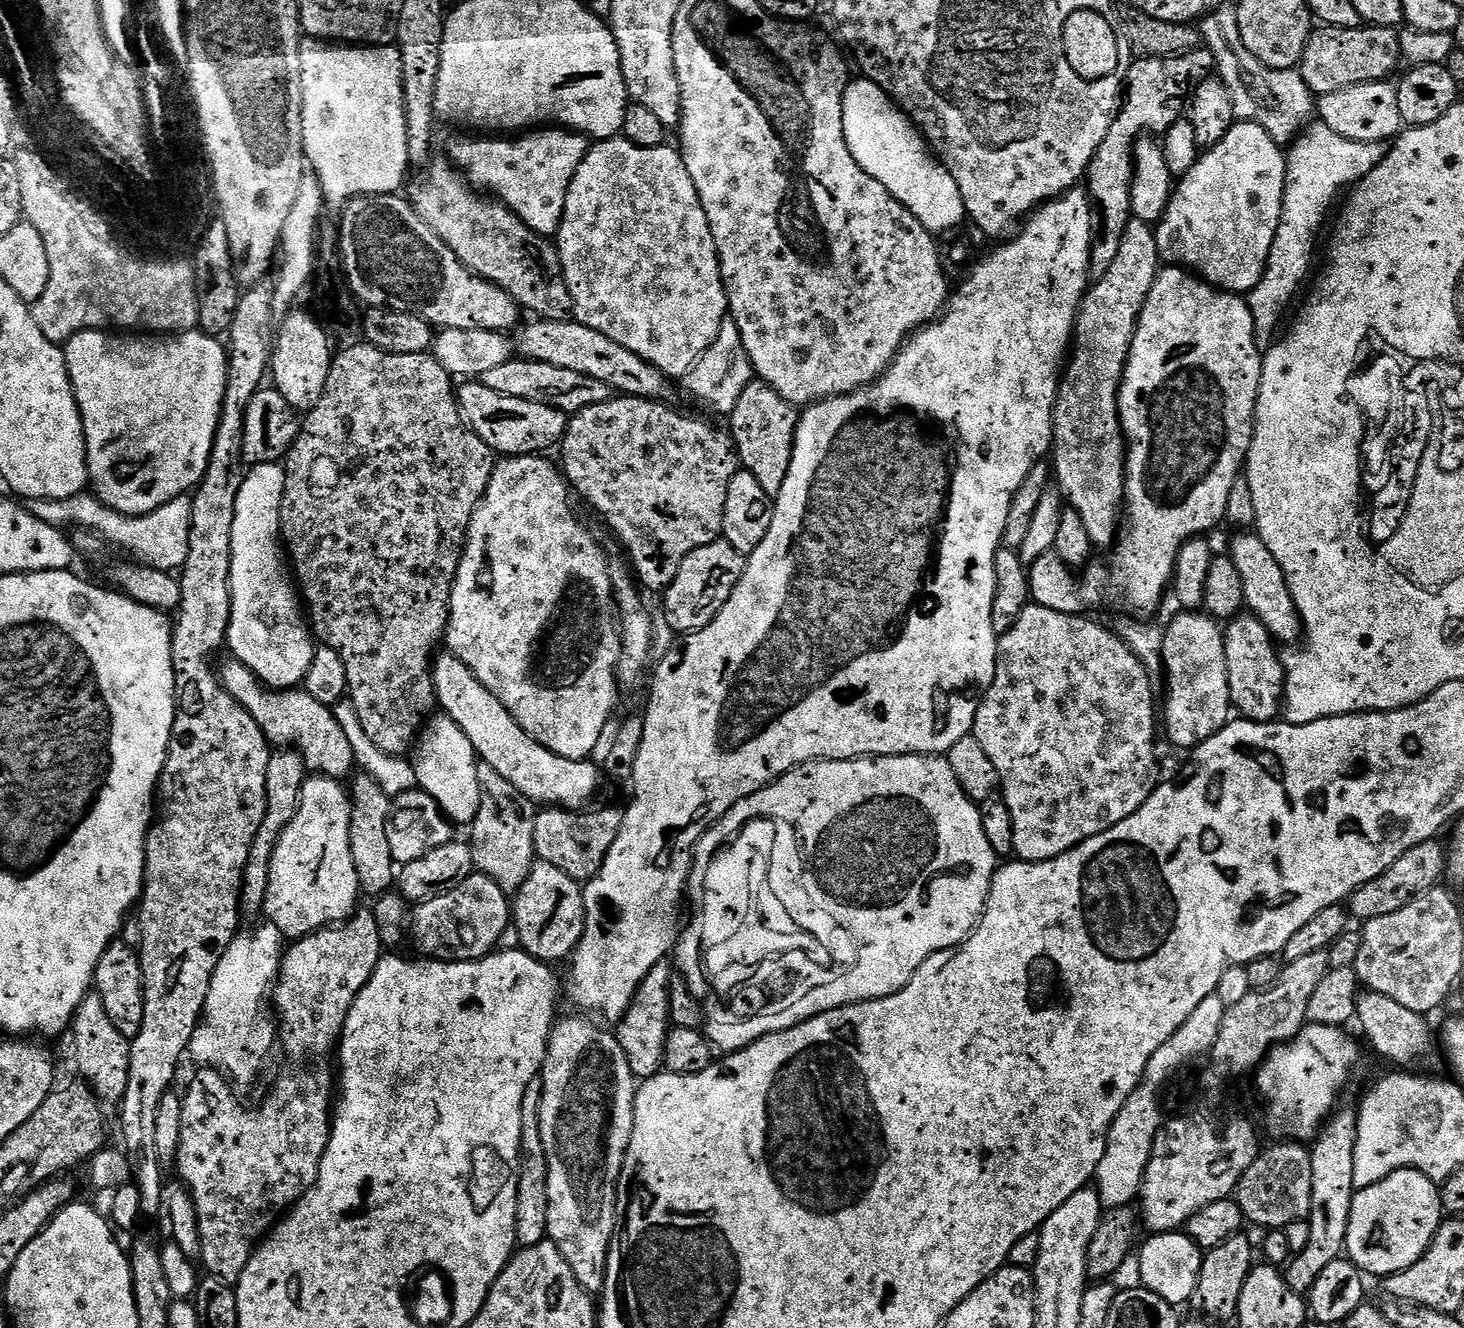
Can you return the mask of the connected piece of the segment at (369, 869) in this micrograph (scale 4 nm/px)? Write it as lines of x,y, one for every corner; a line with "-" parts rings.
356,774
351,780
350,854
354,858
354,870
358,870
361,893
365,897
379,898
393,887
398,876
398,865
388,849
388,817
392,814
394,804
382,786
374,782
374,778

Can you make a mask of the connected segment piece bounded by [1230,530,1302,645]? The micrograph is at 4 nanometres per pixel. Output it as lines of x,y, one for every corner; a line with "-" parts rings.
1244,530
1233,538
1230,555
1234,570
1238,572
1238,578
1242,584
1247,611
1260,620
1262,626
1266,626
1273,641
1281,645
1282,643
1295,645
1302,636
1300,615
1292,601
1281,567
1278,566
1278,558
1270,554
1270,546
1266,546
1266,542
1262,542
1262,538
1255,531

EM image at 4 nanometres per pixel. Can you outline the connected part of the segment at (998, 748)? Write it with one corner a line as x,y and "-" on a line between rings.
1029,603
1028,607
1022,610
1022,614
1018,614
1018,622
1014,622
1014,626
1010,626
1010,630
1006,630
997,639
996,642
996,673
994,674
994,682
988,687
988,691
984,693
984,699
980,701
978,710
976,711
976,721
971,730
971,735
976,737
979,744
982,745
982,750
986,750
986,754
990,758
990,762
994,762
994,770
996,771
996,779
998,781
999,791
1002,795
1002,801
1008,808
1010,822
1013,826
1013,853
1021,861
1029,864
1038,864
1042,860
1053,860
1062,854
1066,854
1071,848
1078,847
1082,842
1086,842
1091,836
1102,834
1106,830
1110,830
1110,826
1114,826
1118,822
1122,822
1126,818
1130,818
1130,814
1138,811
1143,804
1152,796
1152,792
1157,786
1158,777
1156,777
1156,732
1158,736
1158,702
1152,698
1152,680
1153,677
1144,668
1144,664
1136,654
1130,650
1130,646
1116,635
1103,628
1100,624
1095,624
1092,620
1087,620
1087,615
1067,616
1058,610
1046,610
1046,606
1038,606
1034,603

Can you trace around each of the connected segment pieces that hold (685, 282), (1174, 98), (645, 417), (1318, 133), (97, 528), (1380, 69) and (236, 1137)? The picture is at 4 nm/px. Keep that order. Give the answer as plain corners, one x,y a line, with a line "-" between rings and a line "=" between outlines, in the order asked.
623,138
593,143
589,147
586,158
582,158
582,166
578,166
578,170
570,182
560,231
556,233
554,243
560,254
564,281
570,290
572,316
576,323
590,326
590,330
604,334
610,342
624,346
626,350
630,350
638,358
642,358
648,364
653,364
664,376
669,378
687,376
689,370
698,362
698,358
702,358
702,354
706,354
706,350
714,342
714,338
718,338
720,323
729,315
728,295
724,289
724,279
720,273
718,250
714,242
714,234
710,230
710,222
706,218
706,210
702,210
698,190
694,190
694,181
686,171
686,166
675,147
636,148
629,140
=
1204,46
1181,56
1170,58
1133,59
1128,65
1126,91
1122,103
1112,117
1110,130
1102,138
1102,146
1094,154
1086,173
1086,191
1098,215
1094,220
1092,253
1090,254
1089,277
1100,280
1110,270
1118,246
1126,234
1126,226
1134,219
1130,206
1132,193
1132,148
1153,128
1153,133
1163,134
1174,122
1185,119
1189,103
1196,88
1205,78
1213,75
1215,56
=
617,395
611,400
575,413
569,419
564,438
558,445
561,460
559,463
562,465
562,472
567,483
574,489
575,495
577,492
582,499
588,500
589,506
608,523
609,530
620,539
621,546
628,551
628,556
632,559
632,568
636,571
635,579
639,587
649,588
656,594
663,593
664,589
670,586
670,582
674,582
674,574
678,574
678,566
682,566
684,559
694,550
698,550
698,546
710,546
710,542
721,539
724,530
726,490
730,490
730,478
734,478
738,470
736,445
732,443
731,435
727,431
719,432
714,425
707,424
706,421
699,420
696,416
683,416
682,413
675,412
674,409
668,407
672,406
658,400
647,400
641,396
=
1312,122
1294,140
1286,152
1286,174
1284,175
1284,209
1282,218
1278,222
1278,230
1274,234
1274,246
1270,246
1270,258
1264,267
1262,278
1258,286
1254,286
1247,293
1246,299
1250,306
1250,314
1254,318
1254,330
1256,331
1256,342
1261,346
1273,343
1277,335
1276,327
1280,324
1280,315
1284,307
1296,296
1300,283
1308,276
1308,267
1312,264
1312,251
1316,248
1316,235
1328,216
1328,207
1336,200
1336,195
1349,186
1356,185
1359,180
1366,178
1382,158
1388,156
1389,145
1378,141
1351,141
1341,134
1336,134
1328,126
1321,122
=
85,490
65,500
34,500
30,511
34,518
46,522
61,530
67,524
76,530
94,532
101,540
121,548
124,552
133,552
137,561
149,564
163,572
175,573
183,568
186,554
190,554
190,526
192,525
192,496
185,494
158,506
145,516
127,516
113,508
107,508
91,491
=
1320,26
1312,33
1306,50
1302,54
1298,71
1309,87
1313,96
1319,98
1334,91
1344,90
1346,87
1358,86
1360,83
1374,83
1387,81
1396,67
1401,67
1400,32
1394,28
1373,28
1361,26
1359,28
1330,28
=
357,911
351,918
337,923
335,926
319,928
317,932
312,932
308,936
303,936
301,940
289,943
283,949
283,956
280,962
280,973
275,979
275,985
270,993
271,1003
274,1006
274,1016
278,1021
278,1044
284,1047
284,1052
288,1055
288,1060
293,1064
293,1068
273,1086
268,1092
268,1097
261,1102
260,1108
243,1108
236,1101
236,1096
231,1092
233,1089
216,1072
207,1066
199,1069
200,1073
188,1084
188,1093
183,1093
182,1099
182,1122
180,1130
180,1145
176,1150
174,1168
180,1171
180,1176
185,1180
183,1183
190,1189
190,1195
196,1207
196,1217
198,1218
198,1234
200,1235
200,1247
198,1257
204,1263
204,1268
209,1277
224,1280
228,1284
235,1285
239,1280
242,1270
246,1270
246,1262
250,1262
253,1252
256,1251
261,1240
272,1231
274,1225
291,1209
293,1204
310,1191
316,1184
320,1163
324,1157
324,1151
328,1145
328,1139
332,1133
332,1117
334,1115
334,1072
328,1069
328,1055
337,1051
340,1043
340,1035
344,1033
344,1023
350,1014
350,1006
358,998
358,994
370,982
374,970
378,966
382,955
382,945
380,943
380,931
375,915
371,911

